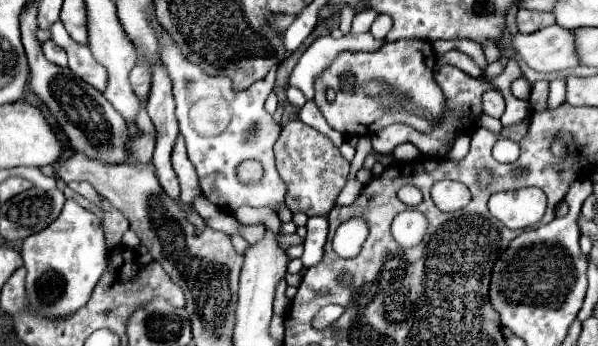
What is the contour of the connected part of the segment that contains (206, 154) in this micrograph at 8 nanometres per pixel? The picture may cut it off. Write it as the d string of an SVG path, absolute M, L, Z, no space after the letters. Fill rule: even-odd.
M161 27L157 35L161 45L161 61L169 71L173 83L173 97L177 103L177 119L181 135L187 143L189 161L195 165L201 181L203 195L223 211L235 213L239 207L269 207L277 211L285 203L287 187L275 169L273 145L281 133L281 125L265 111L263 103L273 91L275 71L251 87L237 91L229 77L219 79L219 75L207 75L199 65L187 61L171 39L171 35ZM219 113L219 115L217 115ZM245 159L257 159L263 165L263 177L257 183L241 183L237 179L237 167Z

